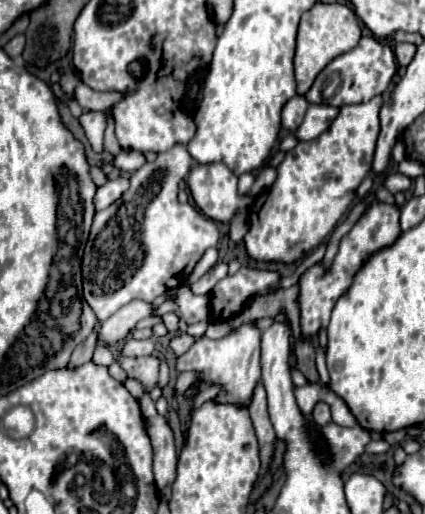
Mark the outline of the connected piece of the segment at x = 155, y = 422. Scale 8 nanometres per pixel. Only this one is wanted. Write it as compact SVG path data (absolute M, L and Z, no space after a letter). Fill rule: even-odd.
M146 392L140 398L140 408L146 420L146 430L152 438L154 446L154 480L158 488L166 488L174 484L176 478L176 446L174 436L168 422L156 412L154 400Z

